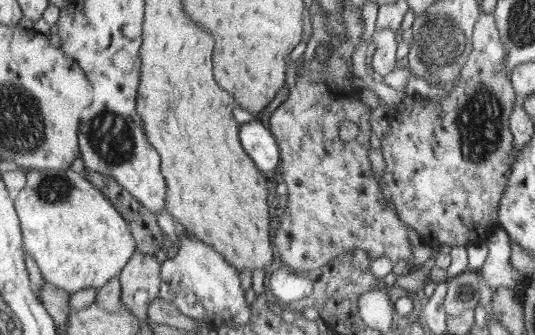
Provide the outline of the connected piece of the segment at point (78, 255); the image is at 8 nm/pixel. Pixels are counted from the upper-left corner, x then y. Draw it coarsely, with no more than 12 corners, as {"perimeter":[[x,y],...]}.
{"perimeter":[[72,169],[26,170],[26,253],[50,285],[104,287],[126,218]]}

